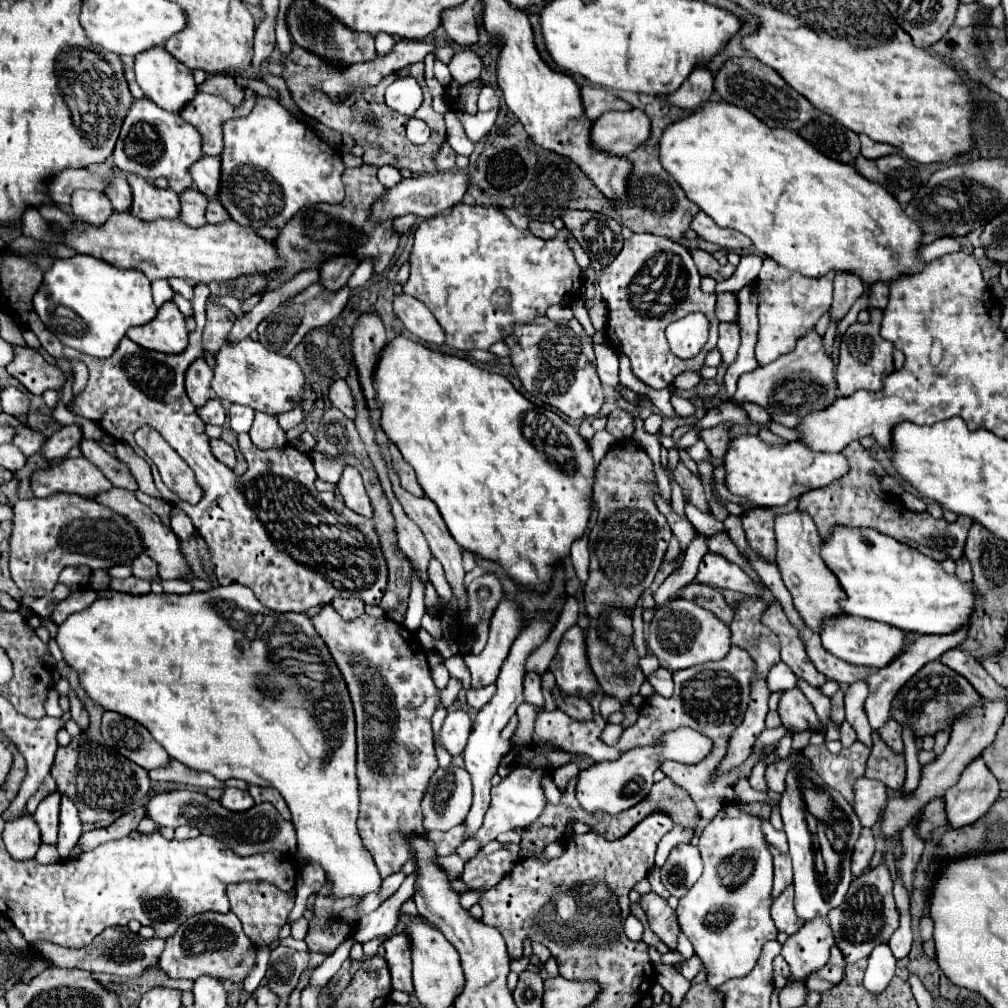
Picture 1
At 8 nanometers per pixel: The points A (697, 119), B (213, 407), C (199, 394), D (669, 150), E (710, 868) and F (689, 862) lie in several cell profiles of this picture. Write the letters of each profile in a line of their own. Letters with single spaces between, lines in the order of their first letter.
A D
B
C
E
F

